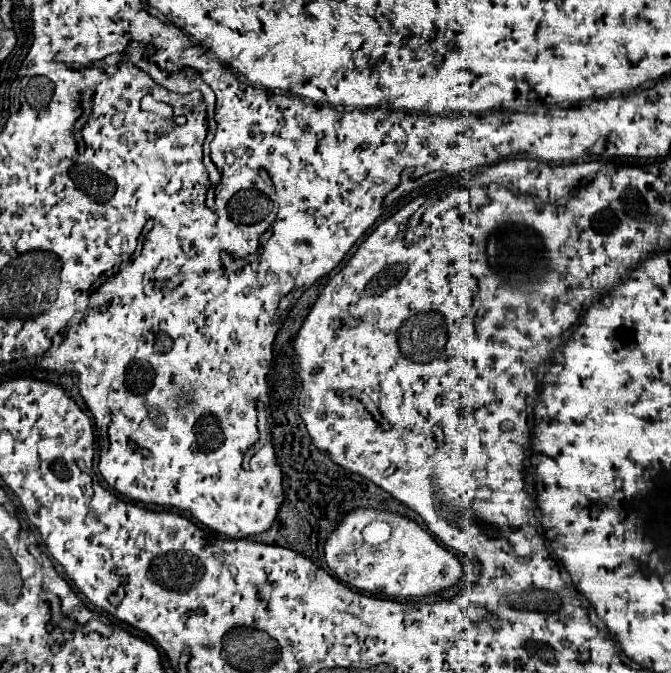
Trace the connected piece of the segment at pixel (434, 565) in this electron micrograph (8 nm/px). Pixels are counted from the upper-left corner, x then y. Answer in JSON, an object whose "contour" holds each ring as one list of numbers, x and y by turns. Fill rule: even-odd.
{"contour":[[364,507,342,517,338,527,326,539,324,557,342,583,376,597,424,597,456,585,466,573,458,557,440,547,434,537,414,521,398,513],[373,521,390,523,390,539,382,545,368,545,362,539,362,529]]}

